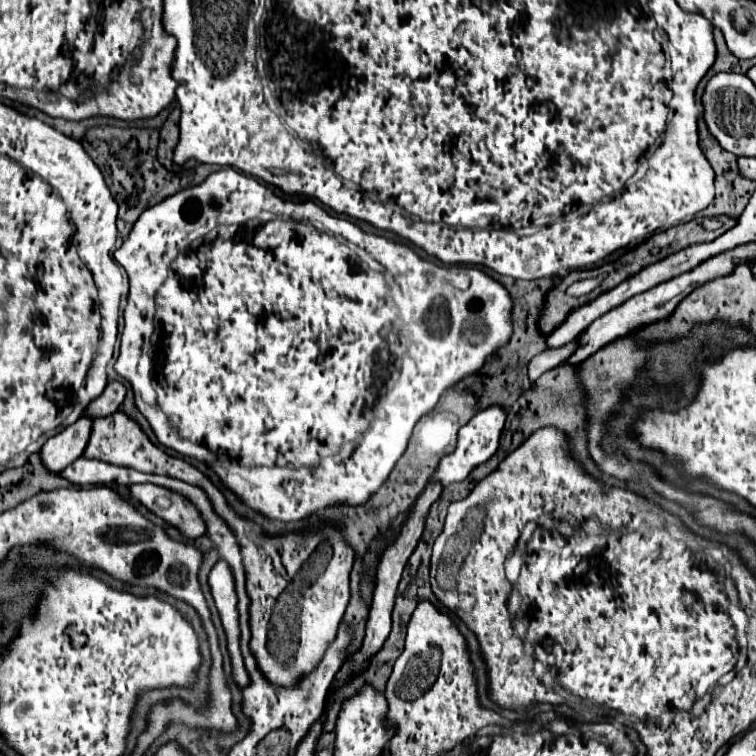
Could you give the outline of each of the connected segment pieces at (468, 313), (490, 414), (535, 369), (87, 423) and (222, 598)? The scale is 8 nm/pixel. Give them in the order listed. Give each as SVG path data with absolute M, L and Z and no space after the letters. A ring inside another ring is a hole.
M225 167L225 170L221 169L219 172L211 174L211 176L209 176L205 182L201 182L199 186L191 186L191 188L187 188L187 190L181 190L181 192L177 192L173 198L165 198L165 202L159 202L157 206L145 210L145 212L139 216L139 220L135 222L135 226L133 226L129 238L127 238L127 240L123 242L123 246L115 252L115 260L127 270L128 279L129 282L131 282L131 290L129 290L127 306L125 306L125 312L123 312L123 316L125 316L125 328L123 328L123 334L121 334L121 354L119 354L114 368L120 376L123 376L125 380L131 382L131 387L133 392L135 392L135 405L141 414L147 418L147 422L151 424L151 428L153 428L157 440L159 440L163 446L167 446L167 448L171 448L171 450L177 450L177 452L183 454L183 456L191 456L191 458L197 458L197 460L207 462L207 464L217 472L217 476L219 476L249 508L253 508L253 510L257 510L257 512L261 512L261 514L265 514L265 516L269 516L269 518L283 520L283 522L297 522L297 520L303 520L303 518L307 518L307 516L311 516L311 514L317 514L319 510L323 510L323 508L327 508L327 506L331 506L331 504L337 504L337 502L347 502L347 504L351 504L351 506L357 506L357 504L365 502L371 494L375 494L375 492L379 490L379 486L385 482L385 478L389 476L389 472L393 470L395 462L397 462L397 460L401 458L401 454L405 452L405 446L407 446L407 442L409 442L409 434L413 432L413 426L415 426L417 420L421 418L421 410L431 410L431 408L437 404L441 392L445 392L449 386L457 384L461 378L465 378L465 376L477 372L477 370L485 364L487 356L491 356L497 348L501 348L503 342L509 342L509 336L511 336L511 298L509 298L509 292L507 292L499 282L495 282L491 276L487 276L485 272L481 272L481 270L477 270L477 268L467 268L467 266L437 266L437 264L433 264L433 262L421 260L411 248L407 248L407 246L403 246L403 244L395 244L393 240L367 234L367 232L363 232L359 226L351 224L349 220L327 216L327 214L323 212L323 208L317 206L315 202L301 202L301 204L285 202L285 200L281 200L279 196L275 196L267 186L263 186L261 182L257 182L255 178L245 176L245 174L241 174L240 171L232 167ZM219 218L241 218L241 226L239 226L239 224L221 224ZM291 220L307 220L307 222L311 222L311 224L325 226L325 230L329 231L326 232L328 234L323 234L323 232L319 232L317 228L313 228L313 226L309 226L309 224L307 224L307 226L299 226L299 224L303 224L303 222L296 222L298 224L295 224L295 222L291 222ZM343 244L347 245L350 249L360 249L360 252L365 252L365 261L369 262L366 263L368 268L357 258L357 254L349 252L347 246L343 246ZM178 254L183 258L183 264L175 264L175 262L173 262ZM391 293L399 293L399 298L395 298L395 302ZM154 303L157 304L155 320L157 320L157 338L159 338L159 344L157 344L157 348L155 348L155 368L157 368L157 372L154 372L153 360L149 355L149 352L153 348L151 336L154 328L145 327L145 321L149 320L147 317L147 308L149 308L149 304L153 305ZM317 336L321 336L321 354L325 356L325 366L329 366L329 370L325 370L325 366L321 366L321 358L317 358ZM331 354L337 354L337 356L339 356L339 358L333 360L333 364L329 362ZM345 356L351 356L351 368L345 368ZM345 442L351 442L351 444L355 446L347 460L341 460L341 462L325 462L325 460L321 460L321 458L327 458L327 456L335 456L335 454L341 450L341 446L343 446Z
M491 406L489 410L483 410L481 414L473 416L471 422L461 428L455 452L441 460L439 468L433 472L433 478L429 478L429 480L439 480L443 486L459 482L459 480L465 480L475 466L483 464L485 460L489 460L495 454L495 450L499 446L499 436L501 436L505 418L507 418L507 412L503 408L499 408L499 406Z
M577 338L558 349L546 349L536 355L529 362L529 380L535 384L535 380L546 371L558 366L567 360L577 348Z
M81 416L75 424L67 426L63 432L51 436L45 442L41 456L45 458L45 464L49 466L49 470L61 472L65 470L65 466L69 466L71 462L83 456L91 434L91 424L93 420L89 420L87 416Z
M219 560L209 574L211 594L215 598L217 610L221 614L223 628L227 632L229 654L235 654L239 648L239 612L237 612L237 594L235 594L235 576L231 566L225 560Z

